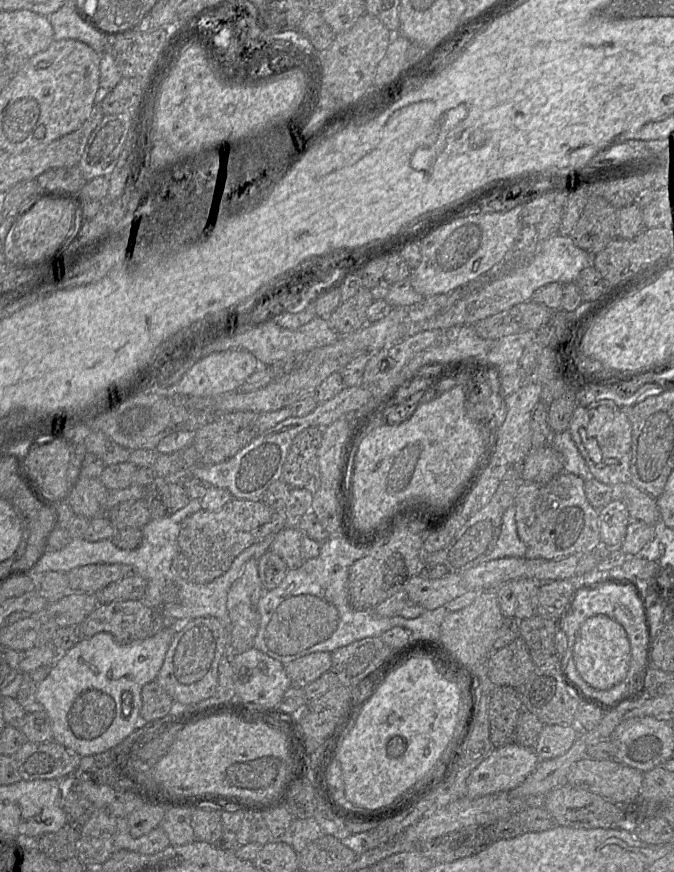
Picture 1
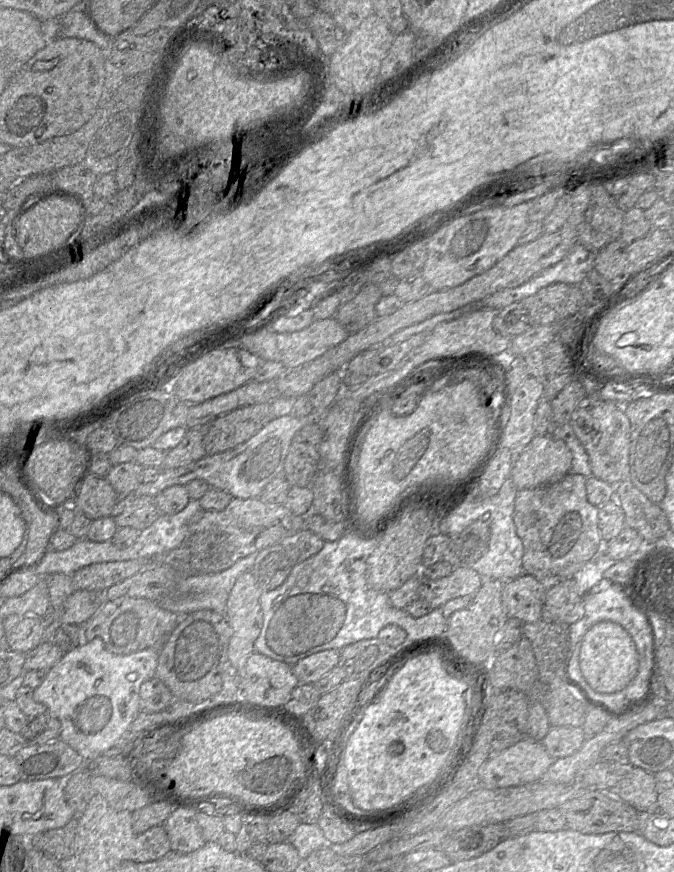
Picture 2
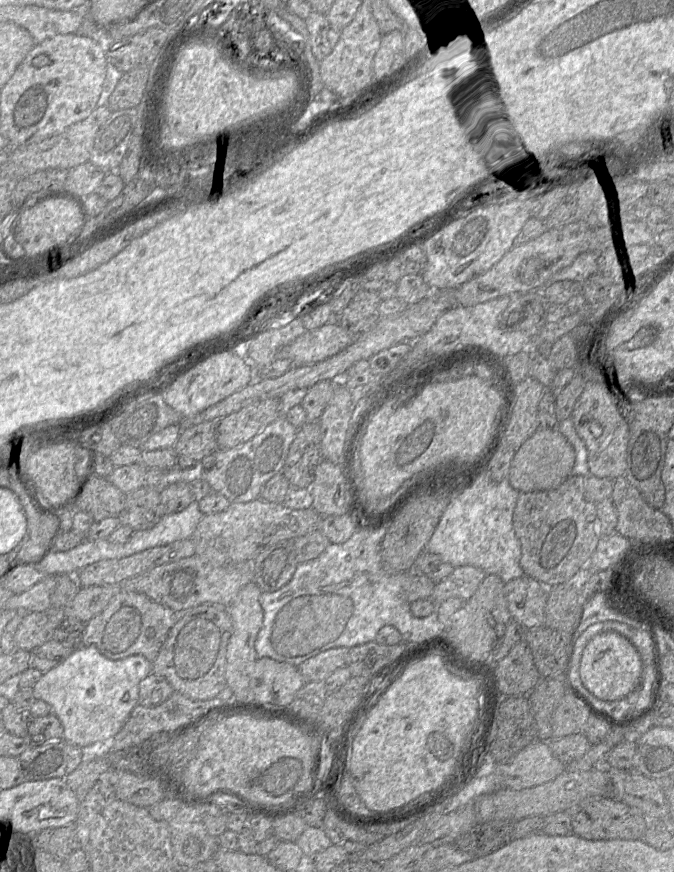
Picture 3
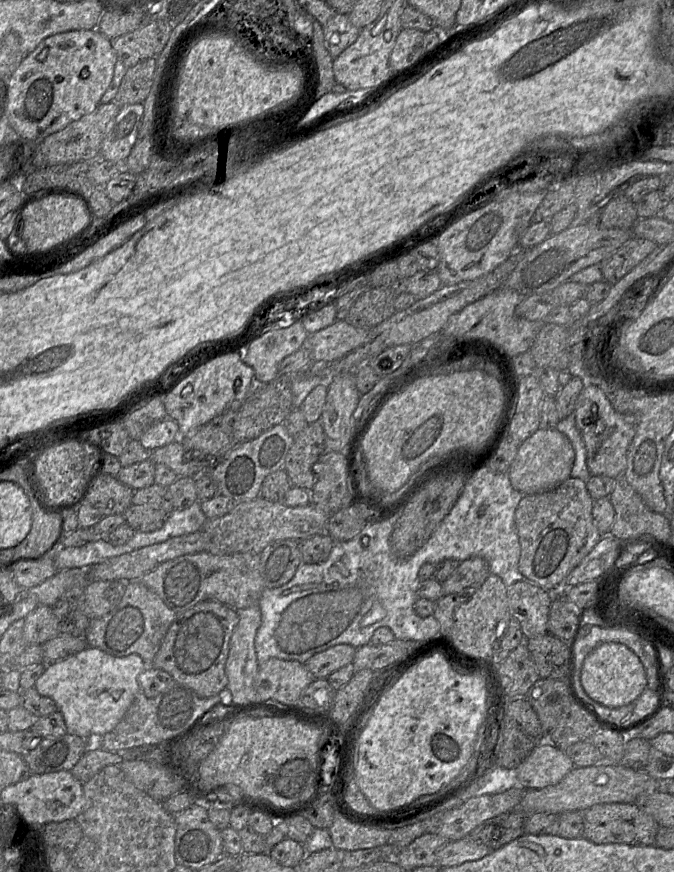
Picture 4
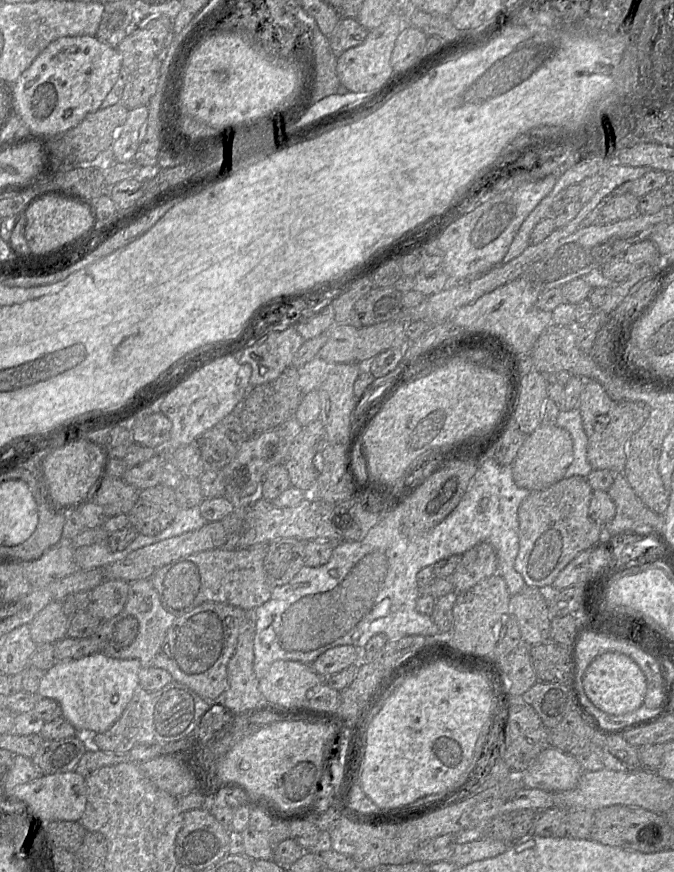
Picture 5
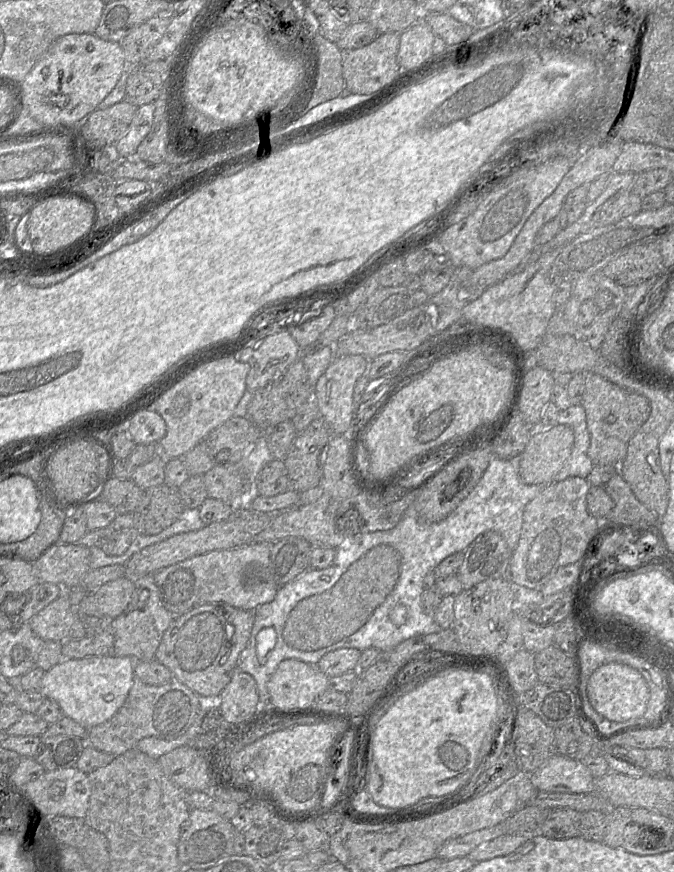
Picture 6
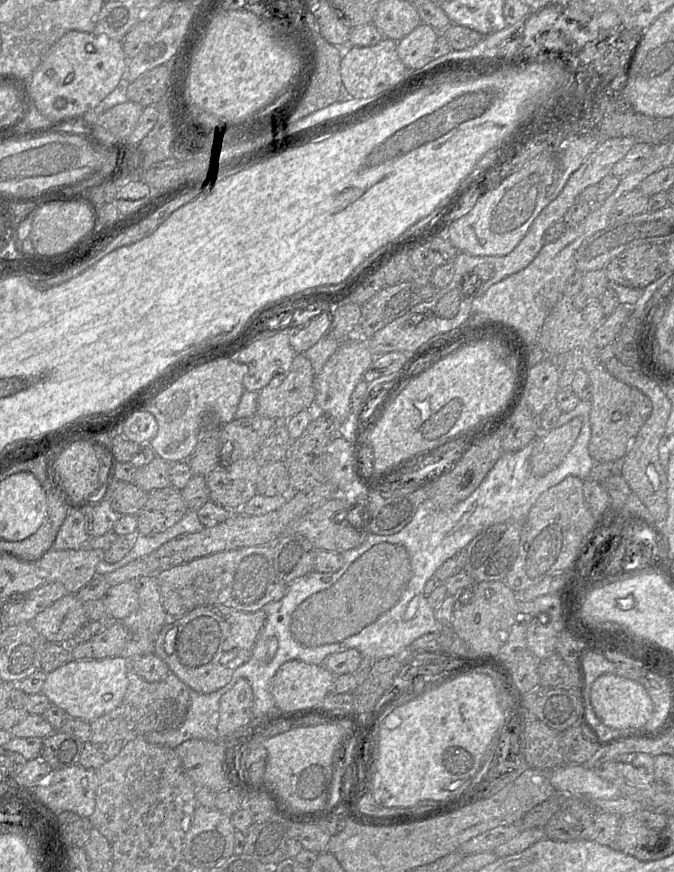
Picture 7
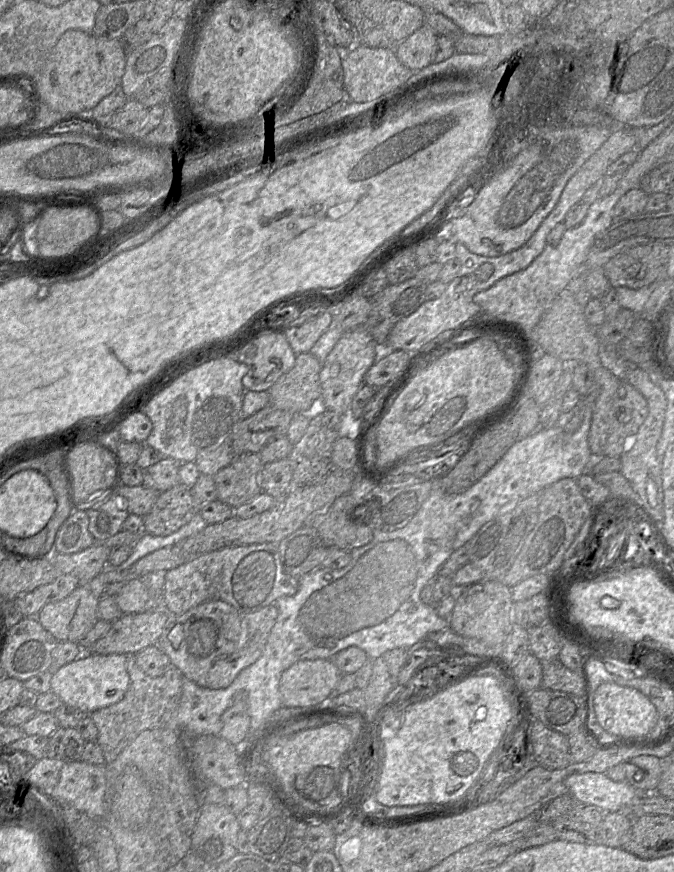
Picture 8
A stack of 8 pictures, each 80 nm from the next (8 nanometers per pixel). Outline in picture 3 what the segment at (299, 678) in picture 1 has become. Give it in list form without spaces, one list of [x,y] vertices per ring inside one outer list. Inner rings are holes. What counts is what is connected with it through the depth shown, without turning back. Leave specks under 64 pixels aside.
[[[335,647],[305,660],[298,669],[306,682],[325,681],[336,669],[345,667],[349,648]]]

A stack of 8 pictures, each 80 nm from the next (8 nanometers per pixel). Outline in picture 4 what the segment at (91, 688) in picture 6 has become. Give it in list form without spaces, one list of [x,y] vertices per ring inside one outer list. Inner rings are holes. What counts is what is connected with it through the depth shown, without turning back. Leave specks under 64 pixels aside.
[[[88,646],[75,655],[46,664],[35,689],[55,701],[65,720],[67,733],[92,742],[112,731],[124,717],[140,692],[138,676],[145,669],[143,659],[137,654],[114,657]]]

